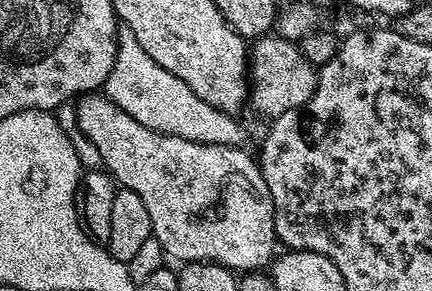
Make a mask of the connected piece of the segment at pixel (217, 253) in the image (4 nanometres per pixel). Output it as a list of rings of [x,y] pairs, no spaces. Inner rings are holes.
[[[102,94],[87,95],[82,102],[83,104],[79,103],[76,108],[80,130],[92,140],[96,150],[100,150],[100,158],[105,171],[109,172],[121,187],[132,190],[132,194],[140,194],[141,200],[144,201],[144,207],[148,210],[148,218],[152,218],[152,235],[160,242],[160,246],[166,251],[166,255],[171,261],[182,260],[181,262],[219,264],[229,268],[235,274],[245,274],[267,267],[265,264],[273,258],[274,244],[276,245],[274,207],[272,206],[272,198],[268,194],[268,186],[260,175],[255,157],[249,156],[245,147],[233,148],[223,144],[197,144],[196,142],[188,142],[179,136],[169,136],[163,132],[157,132],[148,126],[140,126],[140,122],[136,122],[136,118],[132,118],[132,114],[124,114],[124,110],[120,110],[120,106],[116,106],[113,100],[106,99],[105,95]]]

